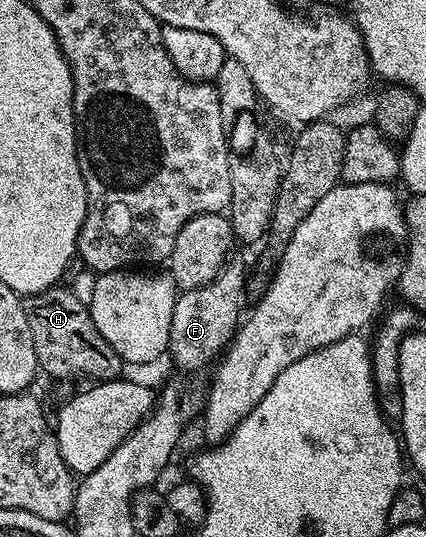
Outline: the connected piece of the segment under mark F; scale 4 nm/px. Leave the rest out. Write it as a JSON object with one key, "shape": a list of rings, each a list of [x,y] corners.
{"shape":[[[228,259],[227,263],[223,265],[223,269],[205,286],[194,288],[188,292],[180,291],[175,297],[173,322],[169,326],[169,342],[167,347],[169,349],[169,356],[175,359],[176,366],[184,368],[187,372],[195,372],[198,368],[205,367],[211,359],[214,361],[230,345],[241,323],[239,307],[243,304],[243,296],[245,297],[245,272],[243,276],[243,264],[235,259]]]}

